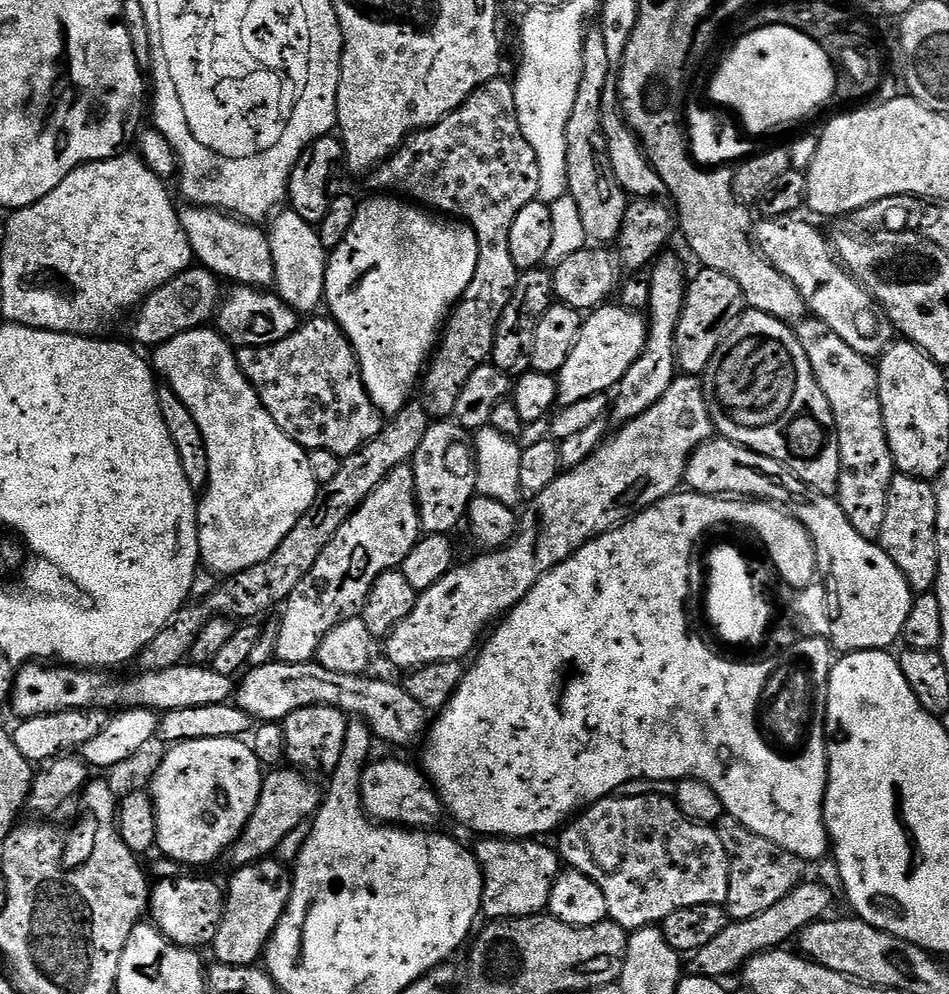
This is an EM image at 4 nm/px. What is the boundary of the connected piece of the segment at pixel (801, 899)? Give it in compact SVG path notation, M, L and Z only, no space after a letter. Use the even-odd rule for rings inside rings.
M802 882L797 888L790 890L790 894L786 894L786 898L782 898L782 902L778 902L778 906L766 910L766 914L758 914L758 918L749 920L729 922L726 930L722 930L722 934L718 934L718 938L714 938L714 942L702 946L702 950L698 950L694 954L695 971L699 975L713 978L725 978L724 976L732 976L735 972L737 975L744 965L749 964L755 956L787 945L784 943L791 936L792 939L799 937L802 929L810 927L817 920L825 919L831 913L828 911L832 908L832 900L834 900L834 894L826 885L819 882L813 882L813 884Z

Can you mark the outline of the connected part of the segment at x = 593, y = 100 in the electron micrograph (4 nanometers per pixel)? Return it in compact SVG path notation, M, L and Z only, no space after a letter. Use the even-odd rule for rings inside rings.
M599 30L589 31L584 37L578 98L574 98L574 111L570 113L570 122L566 122L566 174L568 195L577 203L587 239L600 246L611 245L619 237L630 203L628 193L614 178L604 124L604 91L611 76L613 79L614 62L606 54L604 35Z

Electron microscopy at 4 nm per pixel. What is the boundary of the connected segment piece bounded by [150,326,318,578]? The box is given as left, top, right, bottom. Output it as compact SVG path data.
M205 326L195 328L194 330L186 330L174 338L170 338L164 344L159 345L153 352L156 353L150 356L150 363L155 375L163 381L167 388L174 390L174 394L178 394L178 398L182 398L182 403L185 404L186 410L190 410L190 414L194 414L194 422L198 422L198 430L202 430L202 442L206 442L206 458L210 458L208 486L203 489L196 510L201 565L207 571L220 578L236 576L240 571L250 570L252 566L257 566L260 562L266 562L278 550L278 546L282 545L282 538L286 538L286 534L290 534L290 530L294 530L298 518L302 518L302 514L306 514L306 510L310 510L310 506L316 500L318 485L314 478L314 470L310 470L308 452L300 444L295 444L280 429L278 422L274 422L274 418L270 418L270 414L262 406L262 402L258 398L254 386L246 378L246 374L242 374L242 370L236 361L236 352L232 345L216 331L215 327Z

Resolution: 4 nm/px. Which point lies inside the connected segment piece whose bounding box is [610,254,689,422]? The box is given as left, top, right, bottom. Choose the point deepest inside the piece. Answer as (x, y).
(642, 386)

